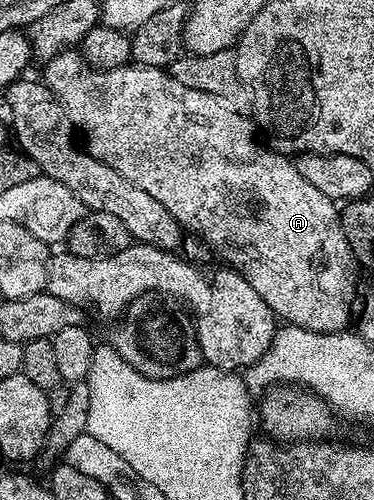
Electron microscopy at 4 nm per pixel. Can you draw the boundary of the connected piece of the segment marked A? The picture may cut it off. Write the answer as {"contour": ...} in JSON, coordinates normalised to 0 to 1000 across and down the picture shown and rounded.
{"contour":[[[203,98],[160,104],[142,118],[126,120],[115,134],[112,164],[118,172],[131,174],[150,190],[155,204],[171,212],[171,224],[179,226],[195,256],[211,268],[214,262],[225,268],[219,286],[235,308],[251,312],[262,322],[294,330],[316,346],[326,346],[326,354],[337,354],[337,360],[369,370],[388,386],[401,386],[404,394],[412,394],[425,408],[439,410],[455,422],[495,464],[516,462],[519,468],[537,470],[610,524],[602,528],[618,540],[642,544],[658,562],[668,562],[668,570],[679,570],[690,594],[701,594],[701,602],[711,602],[711,610],[722,610],[730,626],[762,648],[829,658],[850,666],[917,662],[933,652],[930,636],[941,638],[947,630],[941,604],[952,598],[957,528],[930,494],[920,460],[909,454],[909,422],[901,408],[882,394],[872,394],[872,386],[840,378],[840,370],[829,370],[829,362],[818,362],[818,354],[807,354],[807,346],[797,346],[789,324],[773,312],[751,310],[749,304],[730,302],[725,294],[698,284],[676,248],[655,232],[642,230],[634,222],[618,222],[612,214],[529,178],[497,178],[497,170],[465,162],[465,154],[452,150],[447,140],[422,134],[334,130],[297,134],[289,142],[262,142],[241,138],[225,124],[222,108]]]}

